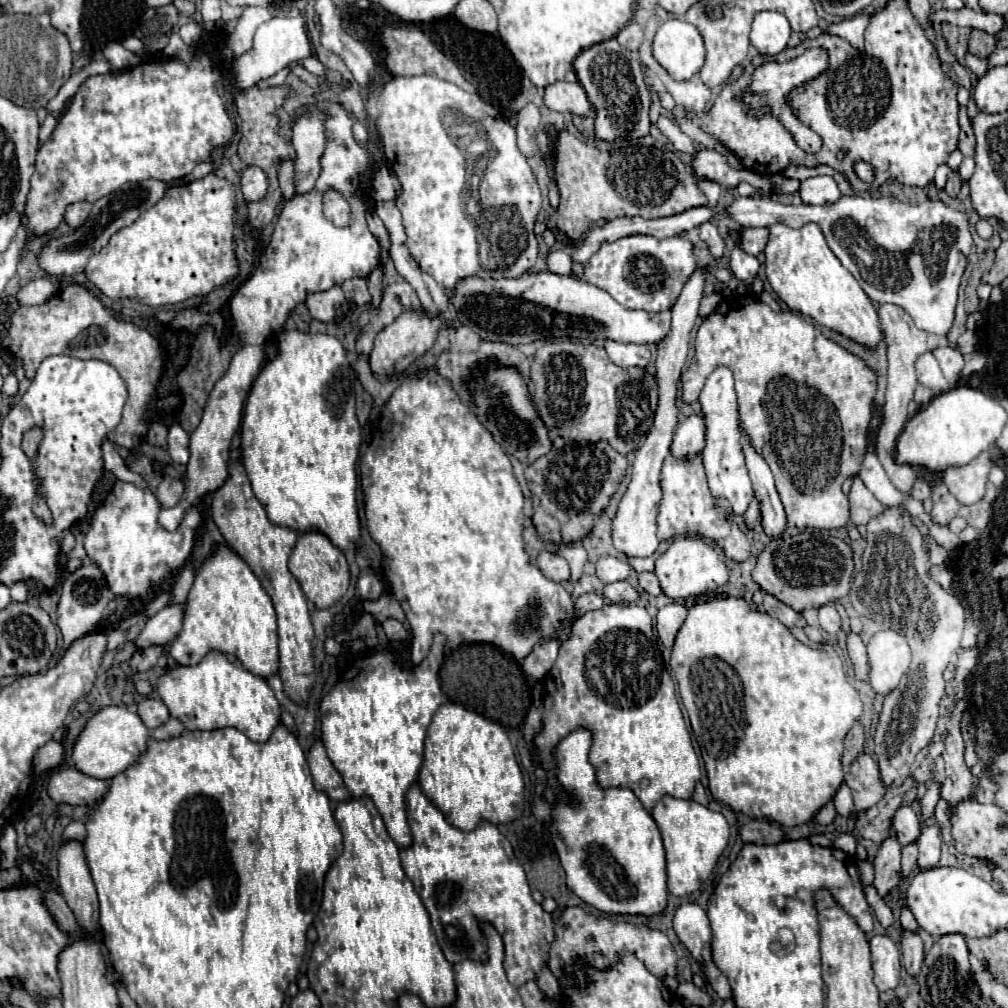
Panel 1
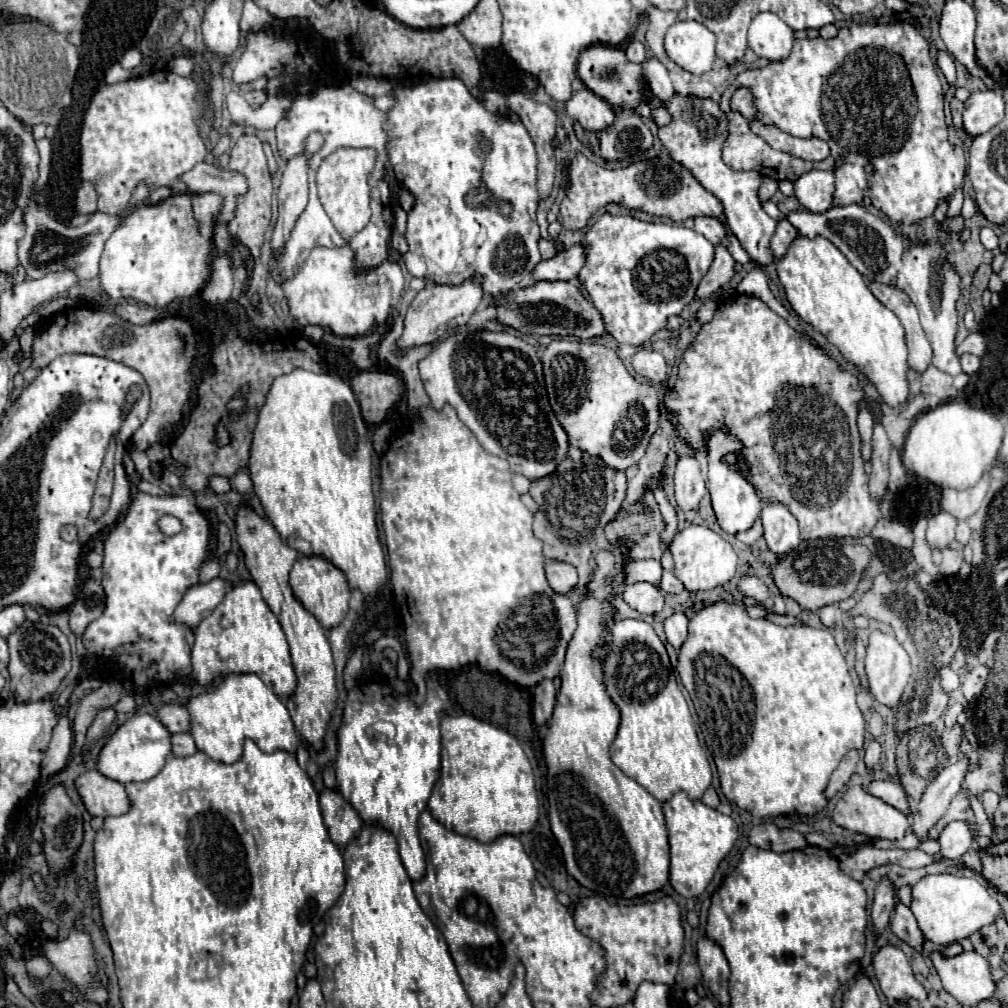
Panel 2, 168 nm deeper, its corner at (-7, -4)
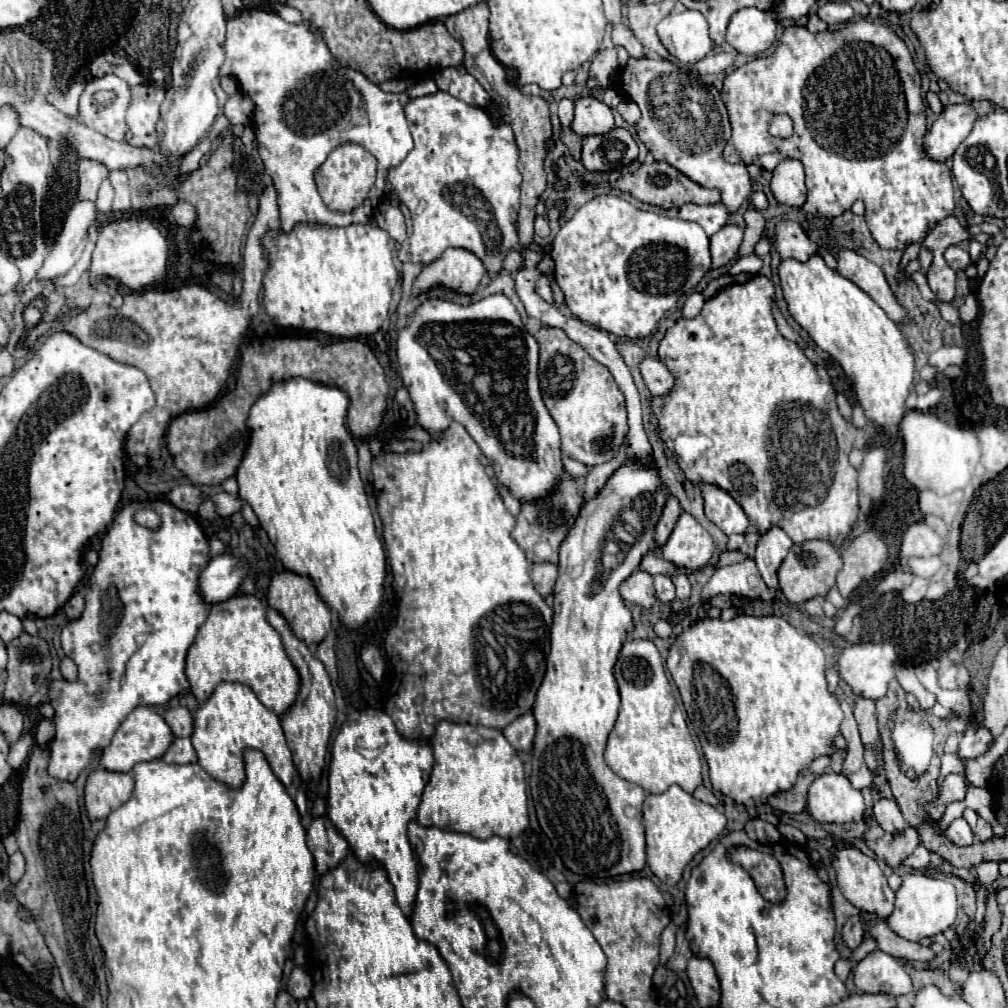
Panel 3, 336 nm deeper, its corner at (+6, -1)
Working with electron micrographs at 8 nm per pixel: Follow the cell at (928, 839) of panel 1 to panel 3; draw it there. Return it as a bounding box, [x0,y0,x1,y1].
[943,817,975,847]

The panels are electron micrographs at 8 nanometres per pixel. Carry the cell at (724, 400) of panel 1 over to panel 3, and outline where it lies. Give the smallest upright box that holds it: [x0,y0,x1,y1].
[701,483,749,535]

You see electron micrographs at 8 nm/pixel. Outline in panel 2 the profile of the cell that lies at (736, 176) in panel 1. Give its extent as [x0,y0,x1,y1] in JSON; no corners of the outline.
[658,94,776,266]

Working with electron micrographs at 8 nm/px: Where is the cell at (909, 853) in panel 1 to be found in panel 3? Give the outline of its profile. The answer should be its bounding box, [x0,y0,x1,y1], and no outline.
[957,725,991,759]

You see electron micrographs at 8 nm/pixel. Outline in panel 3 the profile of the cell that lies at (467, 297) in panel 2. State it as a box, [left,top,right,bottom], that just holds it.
[411,249,485,295]

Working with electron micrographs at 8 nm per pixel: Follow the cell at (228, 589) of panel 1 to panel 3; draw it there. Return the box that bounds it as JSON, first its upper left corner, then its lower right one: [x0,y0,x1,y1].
[185,595,299,715]

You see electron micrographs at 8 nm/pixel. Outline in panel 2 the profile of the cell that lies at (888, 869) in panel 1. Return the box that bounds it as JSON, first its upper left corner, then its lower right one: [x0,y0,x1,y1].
[870,880,898,934]

